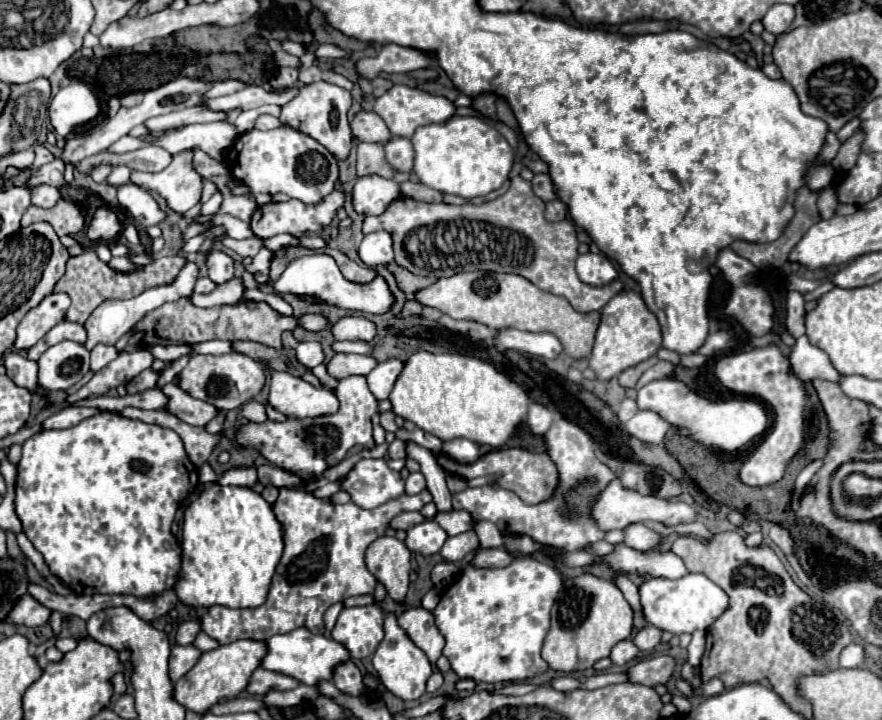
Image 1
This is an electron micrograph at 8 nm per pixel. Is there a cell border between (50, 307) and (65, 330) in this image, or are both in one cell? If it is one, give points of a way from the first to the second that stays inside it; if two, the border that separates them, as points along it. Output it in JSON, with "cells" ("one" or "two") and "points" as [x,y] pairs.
{"cells":"two","points":[[25,352],[39,342],[51,328],[54,328],[59,322],[66,319]]}

